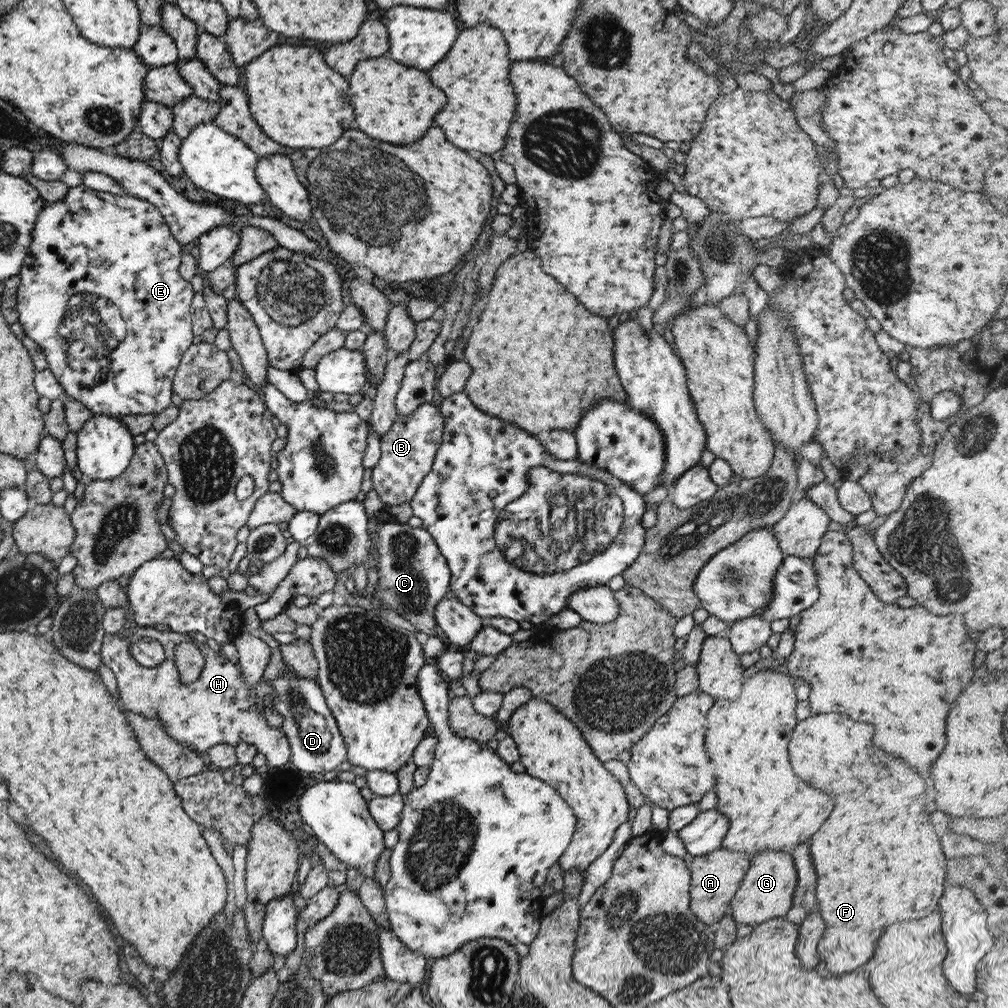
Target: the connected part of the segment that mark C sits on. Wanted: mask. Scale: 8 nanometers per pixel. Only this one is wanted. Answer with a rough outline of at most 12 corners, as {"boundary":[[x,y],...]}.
{"boundary":[[378,524],[373,598],[433,636],[449,568],[431,535]]}

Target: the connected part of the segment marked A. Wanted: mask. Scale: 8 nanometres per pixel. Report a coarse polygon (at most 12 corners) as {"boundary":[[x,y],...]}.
{"boundary":[[719,847],[687,864],[689,908],[714,927],[751,856]]}

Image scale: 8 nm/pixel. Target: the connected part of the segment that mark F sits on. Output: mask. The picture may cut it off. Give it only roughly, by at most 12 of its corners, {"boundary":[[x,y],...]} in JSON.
{"boundary":[[797,721],[797,778],[833,812],[809,838],[829,972],[937,909],[925,784],[873,725]]}

